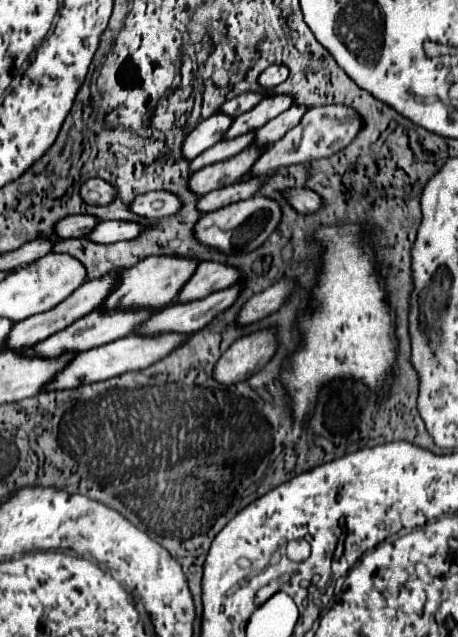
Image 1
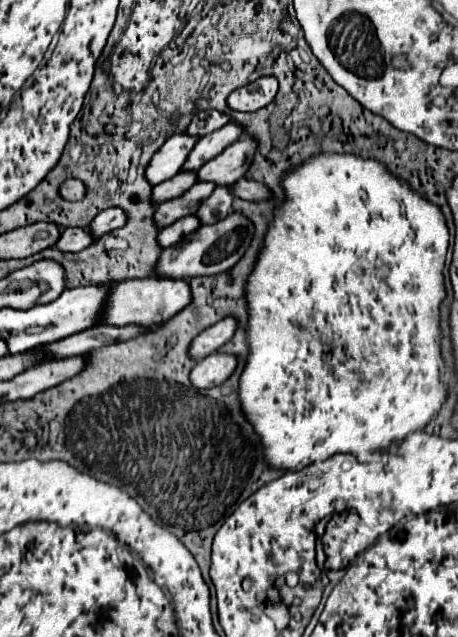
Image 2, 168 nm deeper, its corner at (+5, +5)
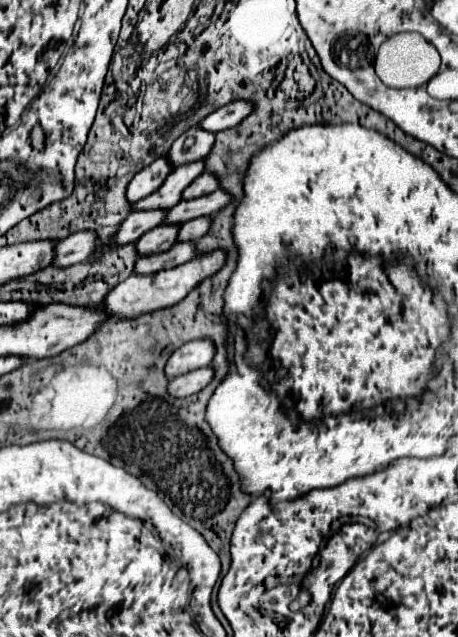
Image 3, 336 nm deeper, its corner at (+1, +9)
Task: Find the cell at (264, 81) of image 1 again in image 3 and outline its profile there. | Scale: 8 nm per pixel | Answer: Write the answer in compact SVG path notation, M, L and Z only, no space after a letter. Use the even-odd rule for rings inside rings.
M234 100L232 104L226 104L208 114L200 126L210 132L220 132L230 126L238 126L246 116L250 116L250 112L254 112L254 104L250 100Z

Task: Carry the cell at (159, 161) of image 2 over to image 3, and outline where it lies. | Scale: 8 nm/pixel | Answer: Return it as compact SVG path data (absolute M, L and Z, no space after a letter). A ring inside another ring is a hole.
M160 156L156 158L152 164L148 164L146 168L142 168L130 182L128 188L128 200L130 202L138 202L146 196L150 196L154 190L158 190L166 176L170 174L170 158L168 156Z

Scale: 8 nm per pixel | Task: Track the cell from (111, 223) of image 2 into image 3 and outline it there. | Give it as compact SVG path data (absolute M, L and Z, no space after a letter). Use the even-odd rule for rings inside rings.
M84 230L84 232L74 232L68 238L60 240L56 246L56 266L70 266L88 260L96 248L98 248L98 234L94 230Z

